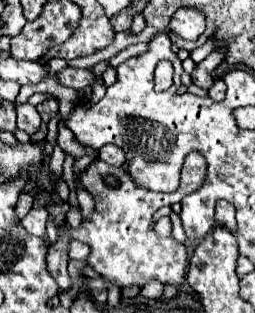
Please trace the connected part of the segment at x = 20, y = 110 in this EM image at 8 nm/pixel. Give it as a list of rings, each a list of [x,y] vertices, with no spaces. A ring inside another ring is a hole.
[[[29,102],[17,104],[17,128],[25,130],[27,134],[33,134],[39,130],[41,124],[41,116],[35,110],[35,106],[31,106]]]

